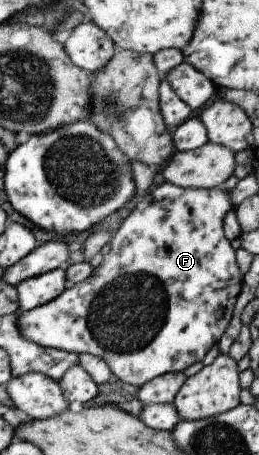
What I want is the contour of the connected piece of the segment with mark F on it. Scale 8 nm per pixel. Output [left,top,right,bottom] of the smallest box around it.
[16,181,243,388]

